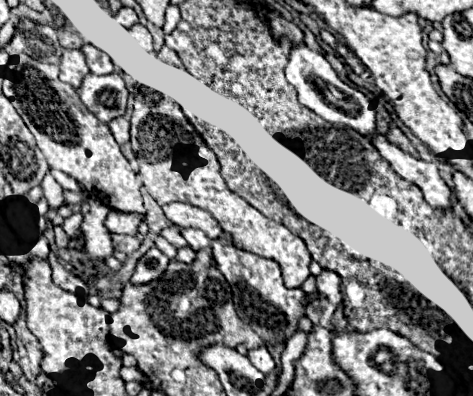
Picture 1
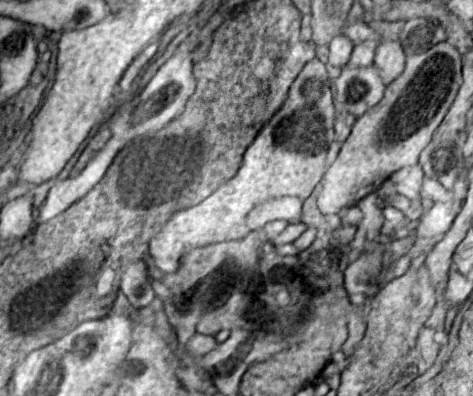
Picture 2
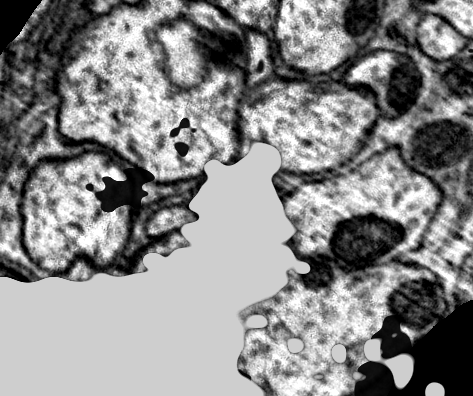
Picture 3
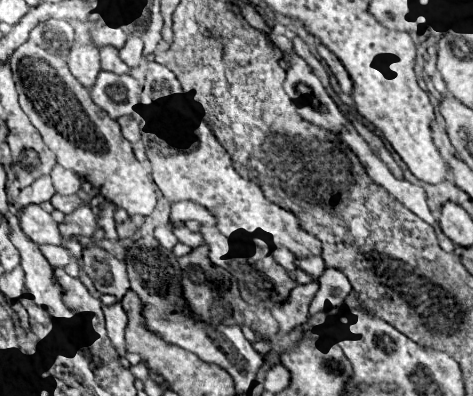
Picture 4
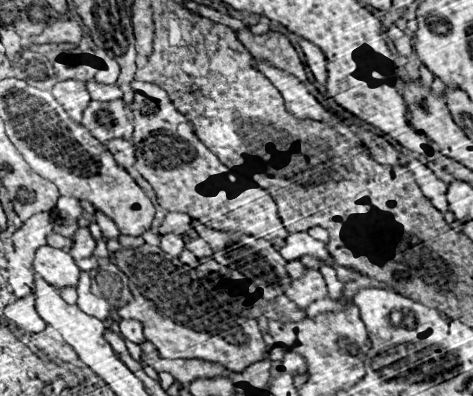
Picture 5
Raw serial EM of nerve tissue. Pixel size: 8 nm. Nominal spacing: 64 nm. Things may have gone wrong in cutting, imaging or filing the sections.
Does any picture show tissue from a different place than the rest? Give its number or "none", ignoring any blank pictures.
3

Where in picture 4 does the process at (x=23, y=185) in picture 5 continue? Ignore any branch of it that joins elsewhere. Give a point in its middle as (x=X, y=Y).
(x=32, y=160)

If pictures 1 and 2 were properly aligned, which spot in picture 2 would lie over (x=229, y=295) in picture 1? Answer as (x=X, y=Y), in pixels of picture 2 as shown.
(x=235, y=285)

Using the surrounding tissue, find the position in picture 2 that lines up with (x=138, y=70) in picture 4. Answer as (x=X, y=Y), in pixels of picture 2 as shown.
(x=334, y=70)

